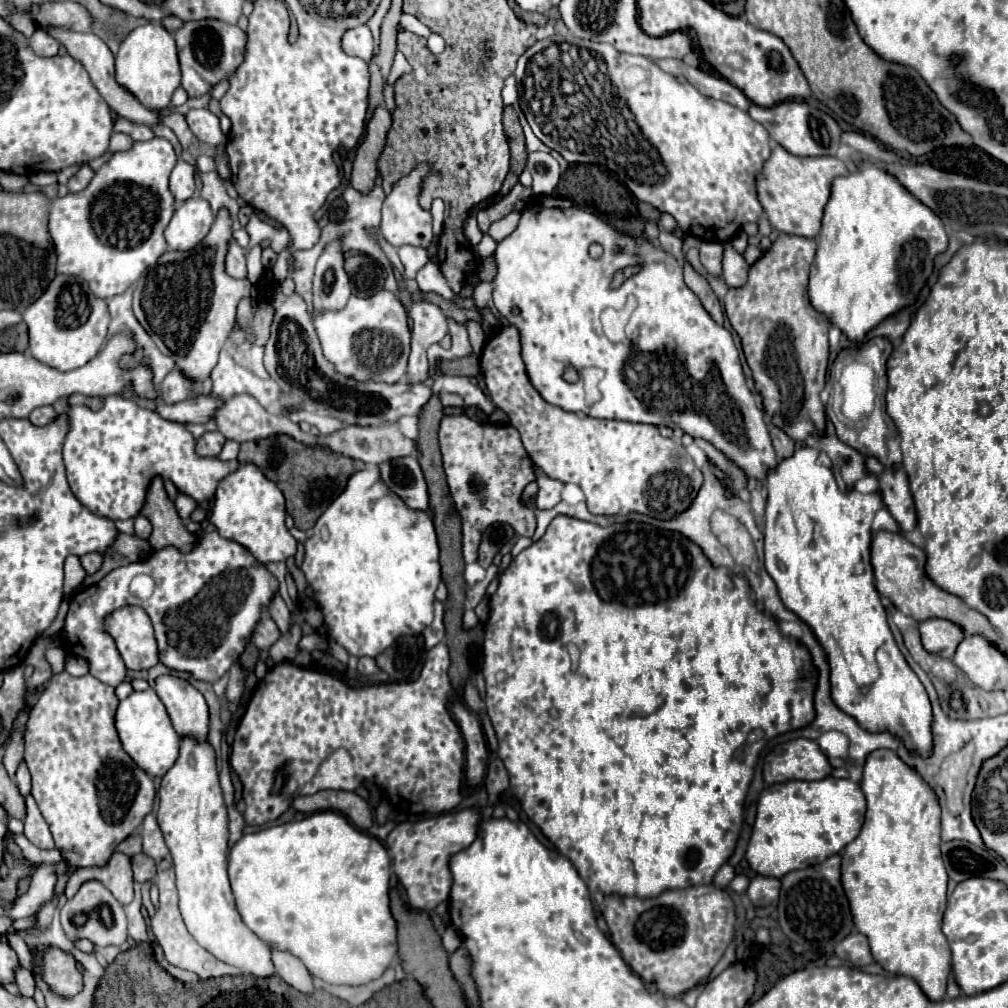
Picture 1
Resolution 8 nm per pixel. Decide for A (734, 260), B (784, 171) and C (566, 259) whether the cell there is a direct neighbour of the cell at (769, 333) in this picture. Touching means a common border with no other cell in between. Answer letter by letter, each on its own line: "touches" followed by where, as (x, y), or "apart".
A: touches (744, 282)
B: touches (796, 235)
C: touches (760, 404)

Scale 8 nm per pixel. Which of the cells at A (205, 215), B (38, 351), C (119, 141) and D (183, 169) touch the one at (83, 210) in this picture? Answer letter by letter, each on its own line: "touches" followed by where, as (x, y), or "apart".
A: touches (166, 226)
B: touches (86, 285)
C: touches (122, 150)
D: touches (168, 183)

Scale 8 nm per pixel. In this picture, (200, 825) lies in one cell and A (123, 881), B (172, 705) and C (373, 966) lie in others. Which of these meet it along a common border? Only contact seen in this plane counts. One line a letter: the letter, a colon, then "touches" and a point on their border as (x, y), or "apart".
A: apart
B: touches (194, 739)
C: touches (236, 906)

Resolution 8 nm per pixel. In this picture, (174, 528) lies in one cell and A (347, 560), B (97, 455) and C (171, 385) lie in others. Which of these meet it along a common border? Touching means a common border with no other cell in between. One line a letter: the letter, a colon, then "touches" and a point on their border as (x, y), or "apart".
A: apart
B: touches (146, 490)
C: apart

